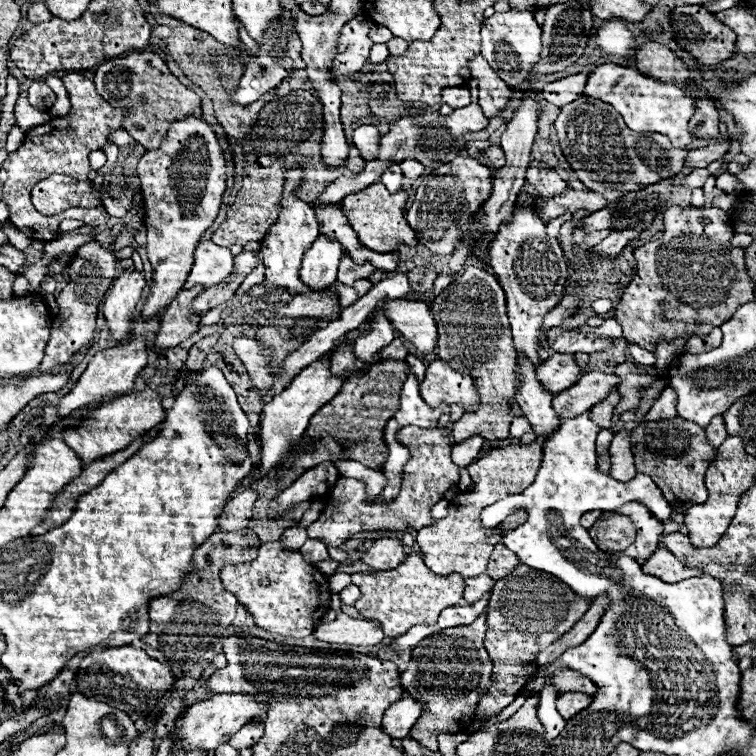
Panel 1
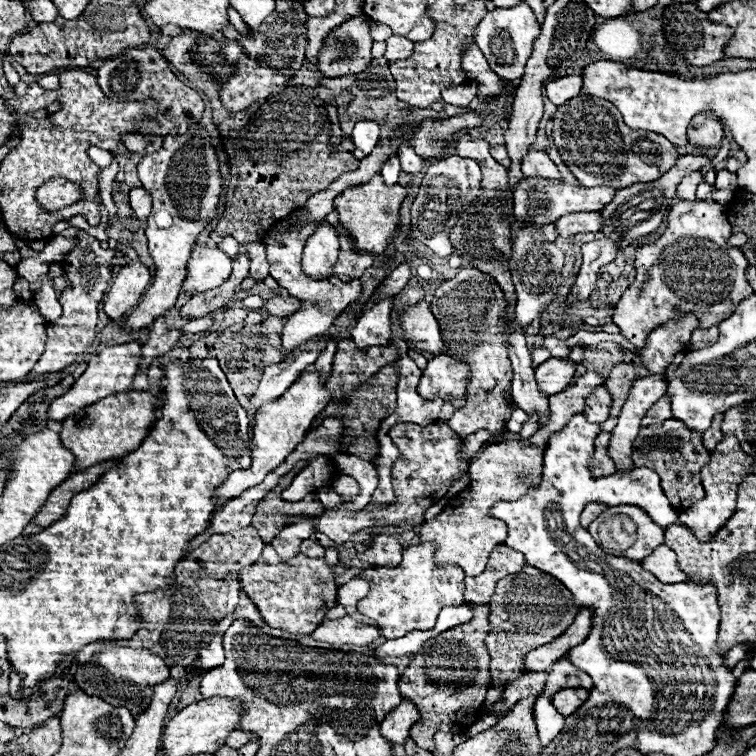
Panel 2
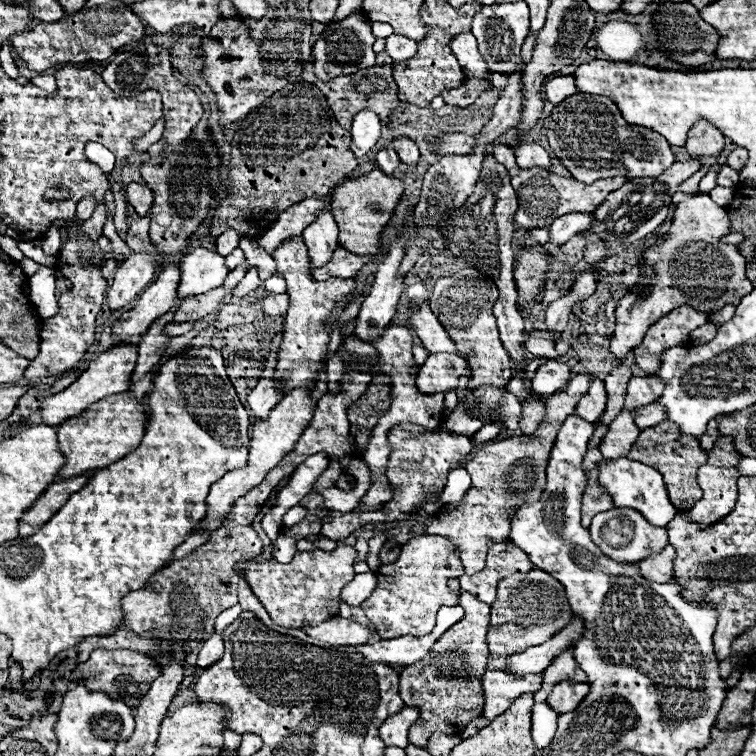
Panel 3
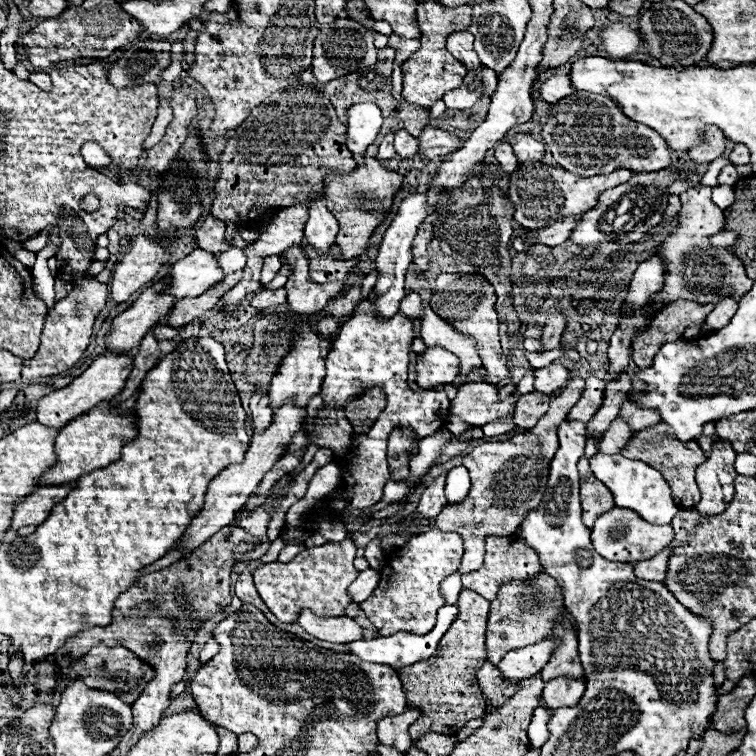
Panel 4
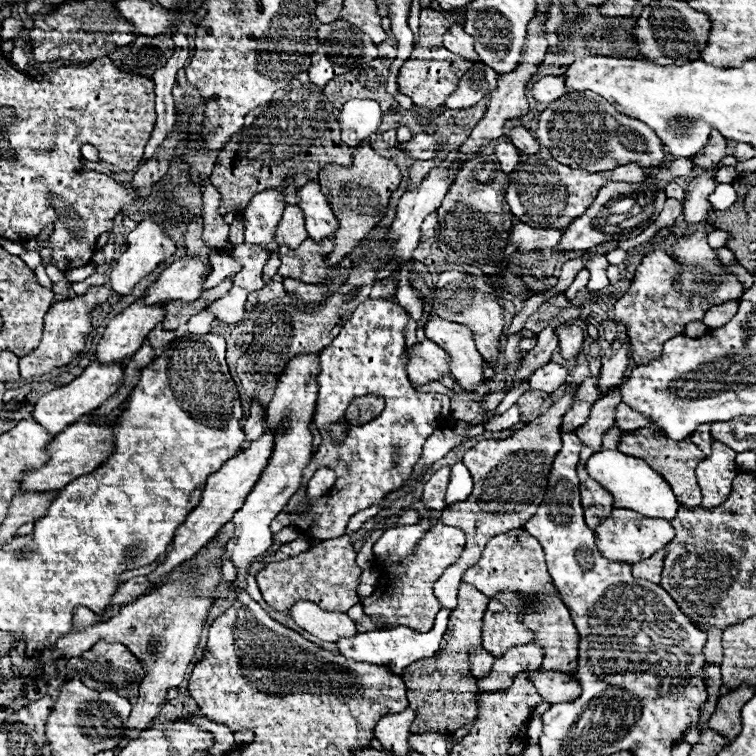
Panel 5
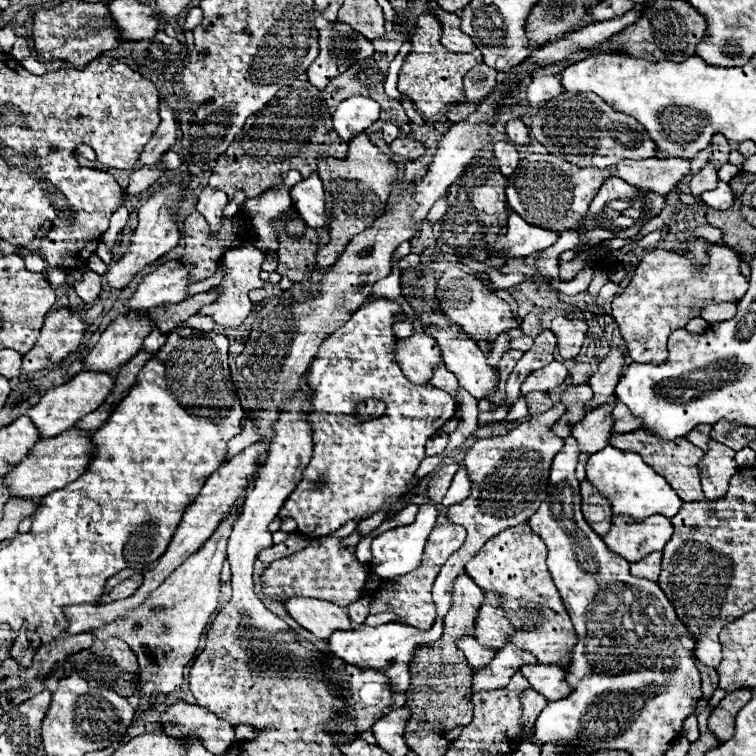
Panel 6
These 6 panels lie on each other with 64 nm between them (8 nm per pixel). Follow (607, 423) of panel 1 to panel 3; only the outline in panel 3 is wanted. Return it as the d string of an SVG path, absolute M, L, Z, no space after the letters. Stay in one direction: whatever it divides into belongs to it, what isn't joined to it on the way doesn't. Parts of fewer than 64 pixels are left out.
M594 380L590 384L588 394L584 394L582 400L578 402L576 414L582 416L588 422L598 422L602 418L602 414L604 414L606 400L608 400L608 396L604 392L604 382L602 380Z

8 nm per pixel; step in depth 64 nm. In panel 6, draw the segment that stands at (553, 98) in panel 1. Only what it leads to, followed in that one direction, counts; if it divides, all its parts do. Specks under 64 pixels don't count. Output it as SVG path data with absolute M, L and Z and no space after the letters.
M540 76L528 84L526 98L528 102L548 102L556 98L560 92L562 92L562 84L558 76Z

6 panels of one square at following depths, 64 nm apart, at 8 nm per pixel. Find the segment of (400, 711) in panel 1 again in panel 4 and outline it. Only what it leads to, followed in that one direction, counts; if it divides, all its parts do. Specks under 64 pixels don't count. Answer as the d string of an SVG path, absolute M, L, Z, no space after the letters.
M408 708L404 714L398 716L386 716L378 722L378 738L384 746L398 748L400 752L406 752L412 746L412 740L408 736L408 728L414 724L414 720L420 716L418 710Z

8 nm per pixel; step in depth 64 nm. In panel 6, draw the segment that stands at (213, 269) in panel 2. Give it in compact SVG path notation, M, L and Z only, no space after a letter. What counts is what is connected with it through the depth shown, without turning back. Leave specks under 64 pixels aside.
M172 260L152 274L148 274L136 288L134 298L130 300L130 308L150 310L164 304L178 304L188 300L188 286L190 280L190 266Z

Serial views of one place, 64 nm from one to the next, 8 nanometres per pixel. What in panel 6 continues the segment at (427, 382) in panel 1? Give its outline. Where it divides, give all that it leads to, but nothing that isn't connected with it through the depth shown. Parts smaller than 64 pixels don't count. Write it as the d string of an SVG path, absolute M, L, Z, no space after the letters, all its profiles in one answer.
M414 334L396 342L396 360L412 384L426 384L434 376L434 368L442 362L442 352L428 334Z

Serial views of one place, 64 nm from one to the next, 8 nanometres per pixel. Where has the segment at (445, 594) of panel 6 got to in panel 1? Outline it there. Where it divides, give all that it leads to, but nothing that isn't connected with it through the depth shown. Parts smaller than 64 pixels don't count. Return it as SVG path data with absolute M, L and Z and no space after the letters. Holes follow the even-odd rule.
M598 370L582 374L582 378L572 388L568 388L552 398L552 408L556 410L556 414L562 422L566 418L572 418L572 416L592 408L592 404L598 404L600 398L604 398L612 390L616 390L616 384L620 384L620 378L614 374L604 374ZM536 438L536 442L532 442L530 446L512 444L506 448L494 448L484 458L468 466L468 472L474 480L474 490L456 494L450 500L448 516L436 520L428 528L422 528L416 536L416 542L424 552L424 564L428 564L432 572L444 576L458 572L462 574L462 578L468 578L468 576L478 576L486 570L486 564L492 554L492 546L500 542L502 536L498 534L496 528L480 526L480 512L486 506L498 502L500 498L520 494L524 488L528 488L534 482L542 464L542 444L544 438Z

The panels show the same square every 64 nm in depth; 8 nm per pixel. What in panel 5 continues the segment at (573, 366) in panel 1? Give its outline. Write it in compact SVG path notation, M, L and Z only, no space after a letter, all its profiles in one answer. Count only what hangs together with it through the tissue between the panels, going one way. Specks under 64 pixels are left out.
M550 362L544 368L538 368L530 376L530 388L552 394L552 392L556 392L566 382L566 376L568 376L568 370L564 366Z

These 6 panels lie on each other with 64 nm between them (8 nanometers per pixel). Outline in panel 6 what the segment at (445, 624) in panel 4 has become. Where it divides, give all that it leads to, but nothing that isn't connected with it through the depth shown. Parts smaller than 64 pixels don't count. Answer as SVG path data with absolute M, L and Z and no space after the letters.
M436 620L436 624L422 632L418 628L412 626L404 626L398 622L388 622L382 626L366 626L362 624L356 630L348 630L348 632L334 632L332 638L328 640L330 652L338 658L342 658L348 664L356 664L360 668L374 668L382 674L386 674L392 680L392 688L394 692L406 692L406 688L410 686L410 674L408 674L408 664L414 656L414 652L420 646L434 646L438 642L438 638L442 636L442 626L444 620Z

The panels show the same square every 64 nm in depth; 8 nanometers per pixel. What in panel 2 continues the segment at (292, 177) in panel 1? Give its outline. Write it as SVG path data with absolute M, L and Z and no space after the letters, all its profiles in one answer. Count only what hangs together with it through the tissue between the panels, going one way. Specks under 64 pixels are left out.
M306 222L300 228L286 228L286 230L282 230L282 226L274 226L268 234L268 240L264 240L266 257L270 263L270 278L274 278L280 286L284 286L290 292L290 296L296 296L302 300L302 308L298 312L294 312L292 316L288 316L288 322L282 332L282 356L284 358L290 356L304 342L318 338L324 330L328 330L328 326L334 322L334 318L344 308L348 308L352 302L356 302L362 294L360 279L356 279L354 282L342 282L339 278L332 276L328 280L316 281L310 280L306 274L302 274L304 244L306 244L308 236L312 236L312 232L316 230L316 224L318 222Z

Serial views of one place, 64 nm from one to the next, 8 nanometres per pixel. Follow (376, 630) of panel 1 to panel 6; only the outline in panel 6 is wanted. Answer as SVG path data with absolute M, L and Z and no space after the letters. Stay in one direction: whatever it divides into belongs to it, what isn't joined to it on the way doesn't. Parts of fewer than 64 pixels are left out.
M290 598L286 602L290 616L320 640L328 640L334 630L352 628L346 610L316 598Z

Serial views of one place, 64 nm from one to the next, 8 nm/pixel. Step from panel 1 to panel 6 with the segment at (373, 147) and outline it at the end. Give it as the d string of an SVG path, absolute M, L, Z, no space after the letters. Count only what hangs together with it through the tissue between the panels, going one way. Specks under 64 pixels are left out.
M352 96L342 100L336 112L332 114L334 128L342 140L352 140L360 132L366 132L380 118L380 104L372 98Z

